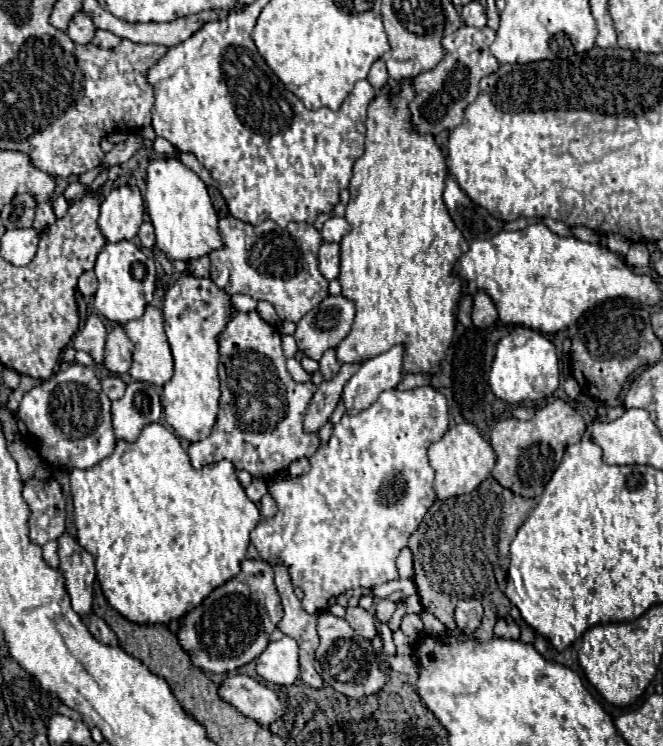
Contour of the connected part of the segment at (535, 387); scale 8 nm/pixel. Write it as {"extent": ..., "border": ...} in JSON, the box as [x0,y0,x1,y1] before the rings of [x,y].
{"extent":[490,326,560,404],"border":[[[516,326],[510,330],[506,338],[498,342],[494,364],[490,370],[490,390],[496,394],[496,398],[508,404],[520,404],[520,402],[542,404],[558,388],[558,382],[560,382],[560,370],[558,370],[556,348],[540,332]]]}

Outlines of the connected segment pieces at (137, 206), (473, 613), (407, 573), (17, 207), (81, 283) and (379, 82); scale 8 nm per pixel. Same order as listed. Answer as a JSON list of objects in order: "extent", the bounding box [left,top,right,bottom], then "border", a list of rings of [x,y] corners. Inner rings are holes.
[{"extent":[98,186,144,242],"border":[[[136,186],[114,188],[100,204],[98,226],[108,242],[132,240],[144,220],[144,200]]]},{"extent":[454,600,482,632],"border":[[[458,600],[456,610],[454,610],[454,618],[460,630],[472,632],[480,626],[482,620],[482,604],[478,600]]]},{"extent":[396,548,414,578],"border":[[[404,548],[396,560],[396,568],[398,568],[398,574],[400,578],[412,578],[414,576],[414,570],[412,570],[412,554],[408,548]]]},{"extent":[6,194,34,228],"border":[[[20,194],[12,202],[12,214],[6,228],[30,228],[34,222],[34,198],[30,194]]]},{"extent":[78,272,98,298],"border":[[[84,272],[84,274],[78,278],[78,290],[82,292],[84,298],[94,296],[96,288],[98,288],[98,280],[96,280],[96,274],[94,274],[94,272]]]},{"extent":[368,60,390,92],"border":[[[376,60],[368,72],[368,82],[374,86],[376,92],[380,92],[386,84],[388,84],[390,76],[388,76],[388,70],[386,70],[386,64],[382,60]]]}]

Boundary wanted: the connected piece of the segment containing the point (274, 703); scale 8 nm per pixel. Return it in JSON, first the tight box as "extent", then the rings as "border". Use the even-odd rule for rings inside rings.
{"extent":[218,674,288,726],"border":[[[244,674],[226,678],[220,684],[218,692],[238,712],[242,712],[248,718],[254,718],[262,726],[268,726],[278,718],[284,718],[284,714],[288,712],[288,706],[280,700],[280,696],[274,690]]]}

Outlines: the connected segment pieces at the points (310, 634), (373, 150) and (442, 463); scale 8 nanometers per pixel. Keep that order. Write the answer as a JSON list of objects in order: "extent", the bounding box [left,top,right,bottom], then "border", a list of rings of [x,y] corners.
[{"extent":[274,564,324,688],"border":[[[274,564],[274,582],[276,590],[282,598],[284,606],[284,618],[280,620],[278,628],[292,636],[300,646],[300,678],[310,688],[324,688],[324,682],[320,674],[314,670],[314,652],[318,648],[318,632],[316,632],[316,620],[318,616],[312,616],[304,612],[300,600],[294,594],[292,580],[288,576],[288,570],[284,564]]]},{"extent":[336,80,468,376],"border":[[[404,80],[398,94],[390,100],[388,92],[380,92],[368,106],[366,150],[354,162],[350,180],[350,202],[346,220],[352,230],[340,242],[340,284],[342,296],[356,306],[356,318],[350,334],[338,344],[336,356],[340,364],[364,364],[372,356],[388,352],[396,344],[404,344],[404,374],[436,376],[454,336],[454,308],[460,300],[462,282],[454,274],[458,258],[468,250],[468,242],[454,226],[444,200],[446,164],[432,136],[420,136],[412,130],[408,102],[414,98],[410,80]]]},{"extent":[428,422,496,500],"border":[[[468,422],[456,424],[442,436],[442,440],[434,442],[428,450],[428,458],[430,458],[430,466],[436,470],[434,490],[440,500],[472,492],[480,482],[484,482],[490,476],[490,470],[496,464],[494,448],[490,446],[490,442],[486,442],[480,436],[478,428]]]}]

